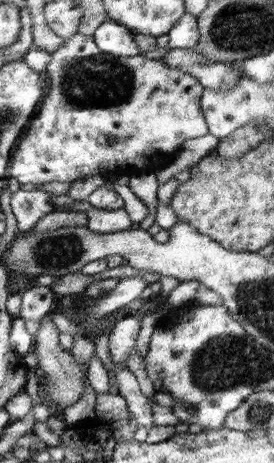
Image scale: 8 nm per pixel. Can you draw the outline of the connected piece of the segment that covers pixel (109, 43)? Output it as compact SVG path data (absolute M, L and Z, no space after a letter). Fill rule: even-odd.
M108 18L91 35L100 49L112 55L135 56L140 53L135 34L129 27Z

